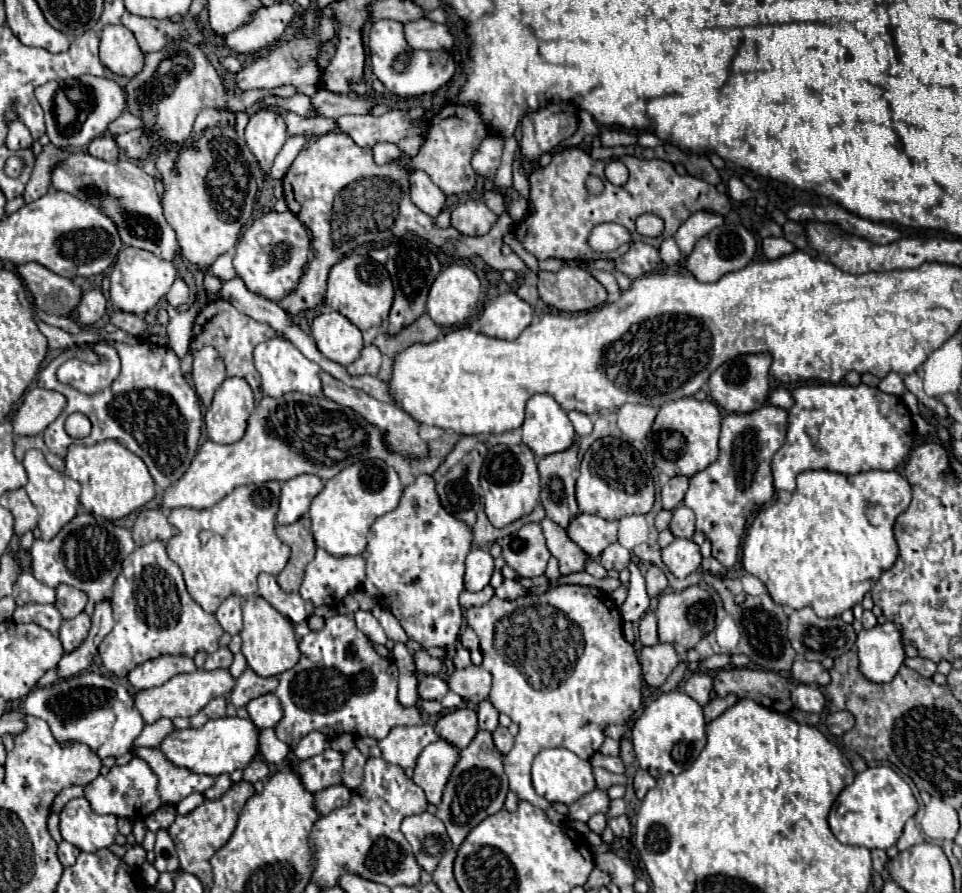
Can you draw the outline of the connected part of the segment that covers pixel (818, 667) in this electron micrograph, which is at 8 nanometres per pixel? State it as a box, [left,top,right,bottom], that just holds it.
[792,660,830,686]

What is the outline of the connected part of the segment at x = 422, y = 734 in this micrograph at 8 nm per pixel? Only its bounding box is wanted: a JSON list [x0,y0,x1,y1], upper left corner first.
[378,724,438,768]

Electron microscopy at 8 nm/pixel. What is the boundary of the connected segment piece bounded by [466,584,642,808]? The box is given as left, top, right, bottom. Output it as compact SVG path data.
M566 584L542 596L528 594L518 600L500 600L494 596L484 606L468 608L466 622L480 638L480 652L484 656L482 666L492 674L488 700L520 728L514 738L514 748L504 756L504 772L510 780L510 790L514 790L520 800L526 800L536 808L550 808L550 802L538 796L532 786L530 768L534 756L544 748L562 746L582 760L590 760L604 742L606 726L630 722L636 708L642 704L642 672L634 646L622 636L622 616L618 606L604 590Z

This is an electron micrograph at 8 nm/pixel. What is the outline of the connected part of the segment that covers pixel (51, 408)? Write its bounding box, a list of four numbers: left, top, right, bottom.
[14,388,66,436]

